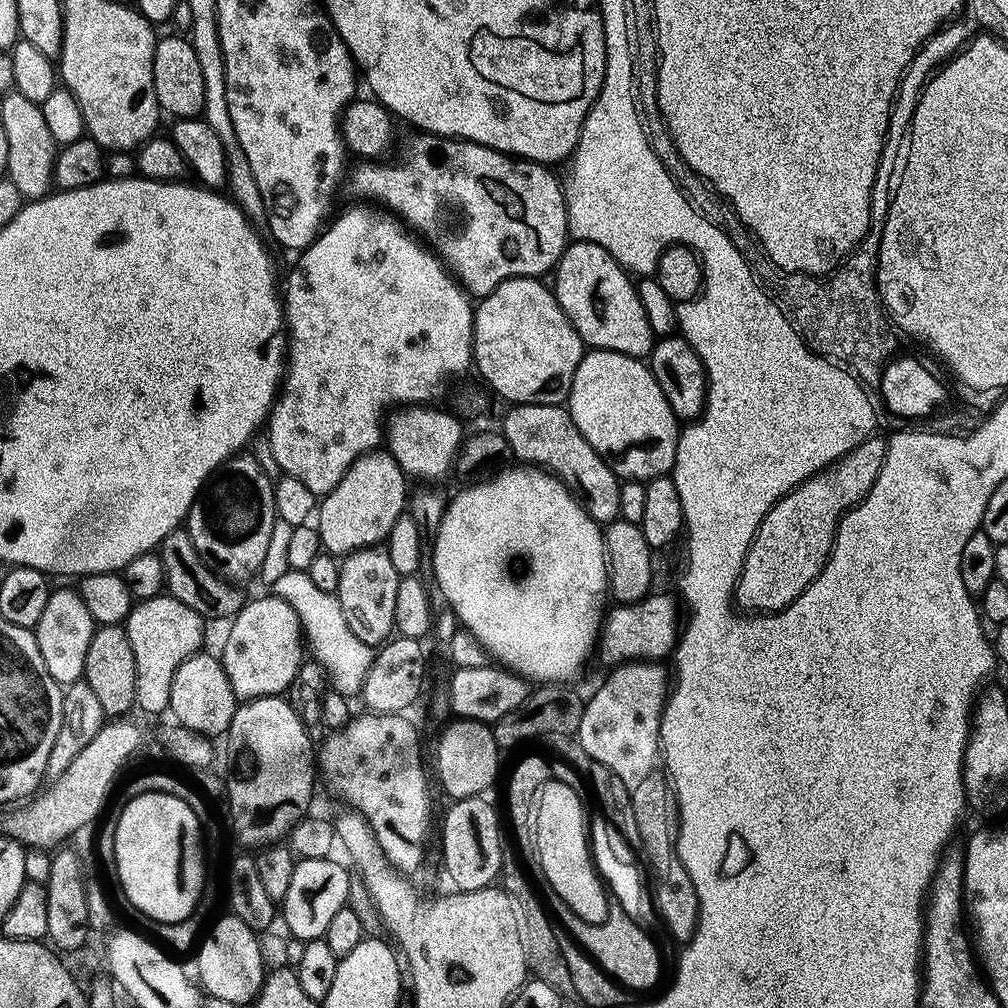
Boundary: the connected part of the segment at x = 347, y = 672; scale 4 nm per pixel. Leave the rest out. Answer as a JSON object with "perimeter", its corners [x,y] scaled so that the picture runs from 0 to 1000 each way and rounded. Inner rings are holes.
{"perimeter":[[[287,565],[269,579],[268,583],[273,590],[279,591],[284,597],[288,597],[288,601],[292,601],[292,609],[296,609],[298,614],[305,642],[312,655],[321,663],[328,682],[333,682],[341,690],[353,690],[367,669],[371,643],[370,640],[359,637],[359,633],[355,633],[351,625],[347,625],[332,590],[323,585],[315,585],[315,581],[308,577],[305,566]]]}

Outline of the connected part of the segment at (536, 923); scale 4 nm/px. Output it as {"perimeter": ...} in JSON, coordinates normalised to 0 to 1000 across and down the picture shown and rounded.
{"perimeter":[[[502,847],[497,861],[496,879],[503,886],[512,901],[514,911],[514,931],[517,932],[518,944],[522,947],[525,965],[534,972],[538,972],[554,982],[561,993],[572,993],[572,982],[565,969],[565,962],[562,959],[562,952],[558,950],[554,939],[551,920],[546,917],[547,912],[541,902],[532,895],[521,869],[516,865],[508,848]]]}

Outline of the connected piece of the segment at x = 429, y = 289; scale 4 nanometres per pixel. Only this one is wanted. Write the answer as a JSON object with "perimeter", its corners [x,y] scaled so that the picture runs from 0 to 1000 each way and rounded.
{"perimeter":[[[349,206],[346,210],[339,211],[333,219],[330,217],[309,244],[293,255],[294,263],[287,268],[286,279],[283,282],[281,279],[280,282],[280,313],[284,318],[284,368],[276,386],[274,399],[266,411],[264,432],[281,471],[300,478],[300,482],[304,482],[304,486],[308,486],[314,494],[329,488],[331,482],[339,478],[339,470],[343,470],[343,466],[356,452],[362,452],[364,448],[378,443],[379,422],[386,407],[394,403],[421,403],[432,398],[429,396],[439,391],[438,383],[447,373],[462,372],[464,365],[466,369],[470,361],[468,356],[469,295],[461,290],[455,278],[444,269],[428,245],[418,241],[396,217],[387,212],[380,213],[364,210],[361,206]]]}

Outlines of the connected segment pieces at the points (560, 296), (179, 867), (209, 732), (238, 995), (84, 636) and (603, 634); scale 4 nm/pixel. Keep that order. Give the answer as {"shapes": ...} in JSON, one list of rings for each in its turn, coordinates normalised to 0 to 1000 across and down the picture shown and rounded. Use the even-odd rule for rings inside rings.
{"shapes":[[[[584,238],[564,241],[556,254],[556,259],[552,261],[551,274],[550,289],[556,307],[563,313],[564,319],[571,324],[571,329],[584,346],[600,345],[602,349],[612,349],[632,355],[646,354],[649,330],[642,317],[641,308],[637,308],[637,300],[633,300],[628,275],[616,266],[614,260],[597,244]]],[[[150,786],[149,788],[141,788],[137,792],[126,795],[122,799],[124,802],[120,804],[119,810],[114,811],[115,826],[113,827],[113,847],[115,848],[115,856],[113,858],[113,869],[121,875],[121,883],[125,883],[125,891],[129,891],[129,895],[133,895],[133,899],[142,907],[151,913],[155,913],[159,917],[177,917],[184,913],[188,907],[194,903],[194,898],[198,895],[200,882],[204,877],[204,868],[202,869],[202,849],[198,846],[200,842],[200,826],[198,816],[194,813],[194,809],[188,804],[188,800],[185,800],[185,796],[181,796],[177,792],[173,792],[164,786]]],[[[199,645],[193,651],[185,653],[181,661],[173,669],[173,677],[169,681],[170,709],[175,709],[174,717],[181,722],[188,722],[207,732],[221,731],[226,725],[236,701],[236,691],[228,681],[228,673],[224,673],[222,660],[213,650],[205,651]]],[[[223,907],[210,922],[208,921],[205,922],[206,930],[204,925],[193,945],[193,967],[199,981],[212,992],[232,994],[236,998],[249,997],[264,969],[255,926],[251,925],[248,919],[244,919],[244,915],[229,907]]],[[[57,582],[52,586],[46,597],[46,605],[42,605],[42,613],[38,613],[34,630],[38,645],[42,645],[46,665],[50,665],[50,673],[54,673],[54,677],[66,681],[83,674],[86,646],[96,624],[95,616],[92,615],[89,605],[85,605],[85,597],[81,597],[74,582]]],[[[644,589],[631,599],[617,599],[607,604],[600,610],[595,624],[595,634],[593,636],[593,655],[602,661],[621,659],[625,655],[641,655],[644,657],[655,657],[660,653],[666,652],[671,642],[671,637],[675,633],[677,626],[677,603],[673,598],[672,592],[651,591]]]]}

